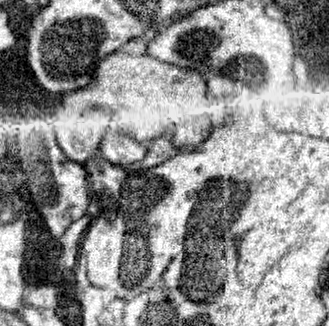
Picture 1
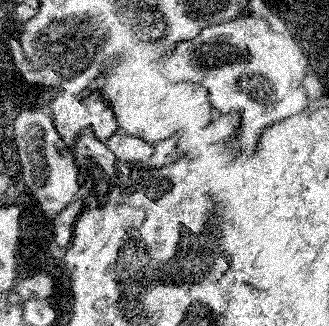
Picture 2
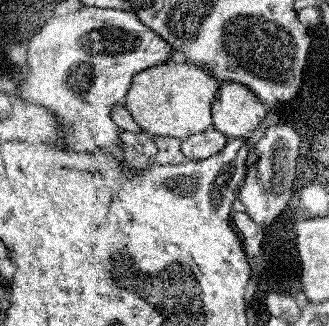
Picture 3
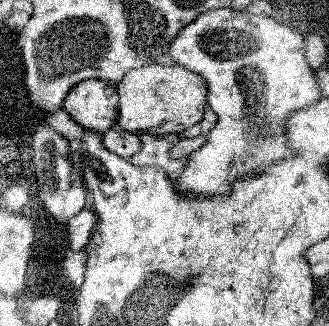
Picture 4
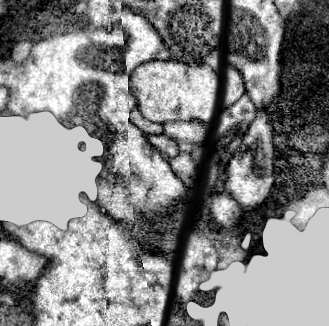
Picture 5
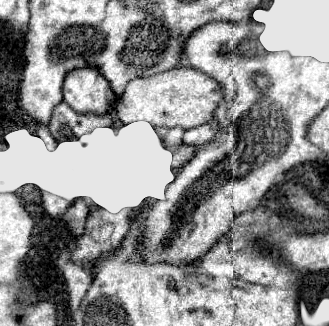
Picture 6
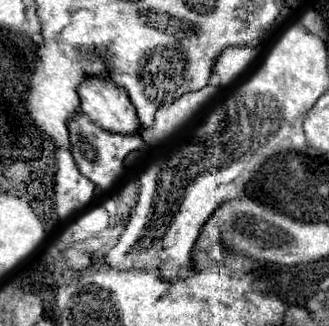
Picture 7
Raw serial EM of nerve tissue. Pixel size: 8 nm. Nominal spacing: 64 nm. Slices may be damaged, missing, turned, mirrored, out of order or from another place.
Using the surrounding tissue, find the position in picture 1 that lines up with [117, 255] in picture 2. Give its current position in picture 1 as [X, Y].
[123, 270]

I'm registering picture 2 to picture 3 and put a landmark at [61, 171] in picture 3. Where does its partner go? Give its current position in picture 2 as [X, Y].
[279, 186]

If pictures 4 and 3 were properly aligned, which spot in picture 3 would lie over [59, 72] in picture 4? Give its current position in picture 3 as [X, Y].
[269, 72]

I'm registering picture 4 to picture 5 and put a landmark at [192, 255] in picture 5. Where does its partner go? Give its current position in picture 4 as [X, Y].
[114, 267]

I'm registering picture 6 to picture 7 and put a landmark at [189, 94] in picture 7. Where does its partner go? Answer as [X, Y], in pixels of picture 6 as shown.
[167, 73]

